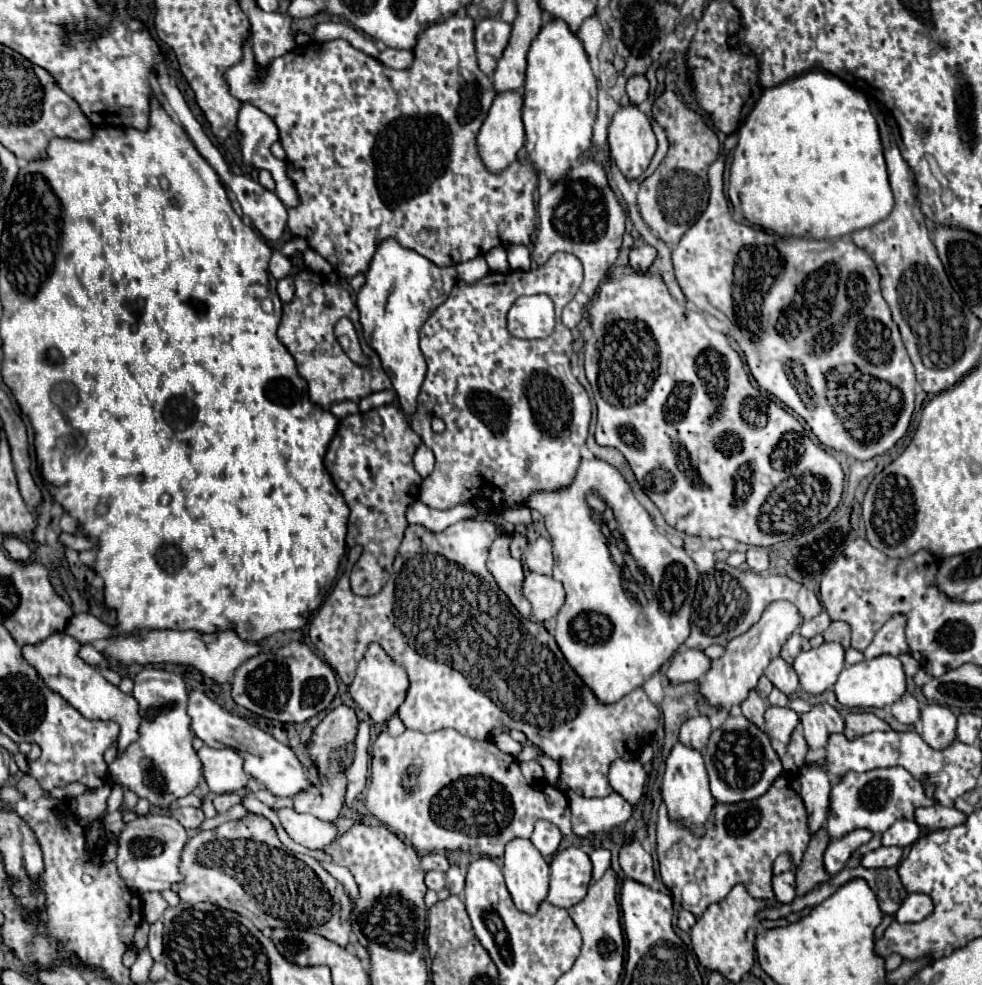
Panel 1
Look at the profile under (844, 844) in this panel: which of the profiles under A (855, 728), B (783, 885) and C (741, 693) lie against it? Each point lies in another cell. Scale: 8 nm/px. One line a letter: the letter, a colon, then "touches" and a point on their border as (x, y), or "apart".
A: apart
B: apart
C: apart

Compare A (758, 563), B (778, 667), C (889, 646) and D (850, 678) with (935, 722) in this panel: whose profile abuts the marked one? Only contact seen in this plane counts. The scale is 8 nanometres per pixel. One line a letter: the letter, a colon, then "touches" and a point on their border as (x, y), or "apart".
A: apart
B: apart
C: apart
D: apart

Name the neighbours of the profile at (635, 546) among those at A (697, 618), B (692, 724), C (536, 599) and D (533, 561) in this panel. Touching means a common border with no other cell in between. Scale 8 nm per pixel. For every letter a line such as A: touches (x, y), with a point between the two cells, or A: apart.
A: touches (691, 611)
B: apart
C: touches (564, 594)
D: touches (553, 557)

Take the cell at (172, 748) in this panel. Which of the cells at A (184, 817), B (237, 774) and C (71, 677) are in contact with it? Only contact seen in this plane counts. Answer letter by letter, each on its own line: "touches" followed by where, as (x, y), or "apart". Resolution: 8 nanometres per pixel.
A: touches (169, 808)
B: touches (202, 766)
C: touches (137, 727)

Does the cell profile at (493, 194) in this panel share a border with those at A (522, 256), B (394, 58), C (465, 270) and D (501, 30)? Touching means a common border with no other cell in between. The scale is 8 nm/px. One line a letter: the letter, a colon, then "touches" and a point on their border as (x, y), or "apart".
A: touches (517, 243)
B: touches (396, 69)
C: touches (469, 259)
D: touches (476, 55)

